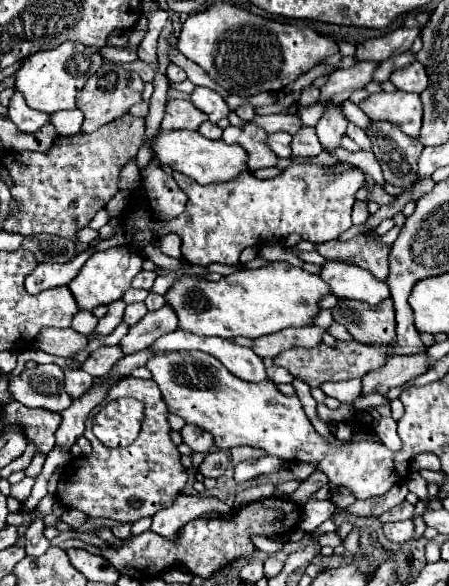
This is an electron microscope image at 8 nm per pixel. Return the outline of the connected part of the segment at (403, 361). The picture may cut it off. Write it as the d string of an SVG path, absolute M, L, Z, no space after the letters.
M427 351L417 355L391 355L385 363L385 367L379 367L377 371L369 371L369 375L363 377L363 393L385 393L391 387L403 385L405 381L423 375L433 365L429 363Z

